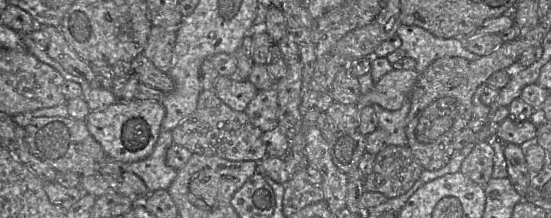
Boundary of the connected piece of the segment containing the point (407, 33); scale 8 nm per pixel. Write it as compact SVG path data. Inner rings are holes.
M401 24L397 36L402 41L402 48L406 56L416 62L416 70L421 74L434 60L442 57L462 57L475 60L480 56L472 53L465 47L461 38L441 38L428 30Z

